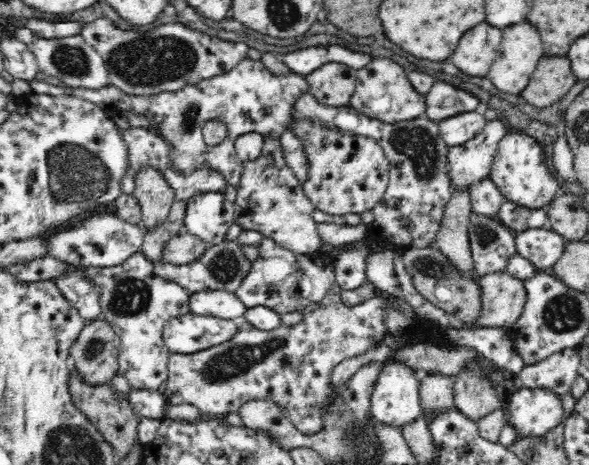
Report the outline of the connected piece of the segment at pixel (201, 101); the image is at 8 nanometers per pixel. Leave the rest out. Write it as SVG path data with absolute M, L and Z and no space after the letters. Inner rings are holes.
M246 57L230 72L200 80L196 84L186 85L176 92L161 92L156 95L130 95L114 85L102 88L72 88L58 87L46 83L37 77L28 81L30 92L36 94L70 95L90 101L102 109L114 108L117 111L132 111L144 115L152 121L148 130L162 137L168 145L168 159L172 169L179 174L188 176L196 170L208 167L212 172L218 172L225 177L227 184L238 186L242 175L242 161L235 152L235 140L244 133L270 132L272 139L280 138L290 120L290 110L293 104L309 92L304 76L298 73L276 75L259 60ZM209 120L222 122L227 127L225 139L215 146L209 146L202 137L202 127Z

